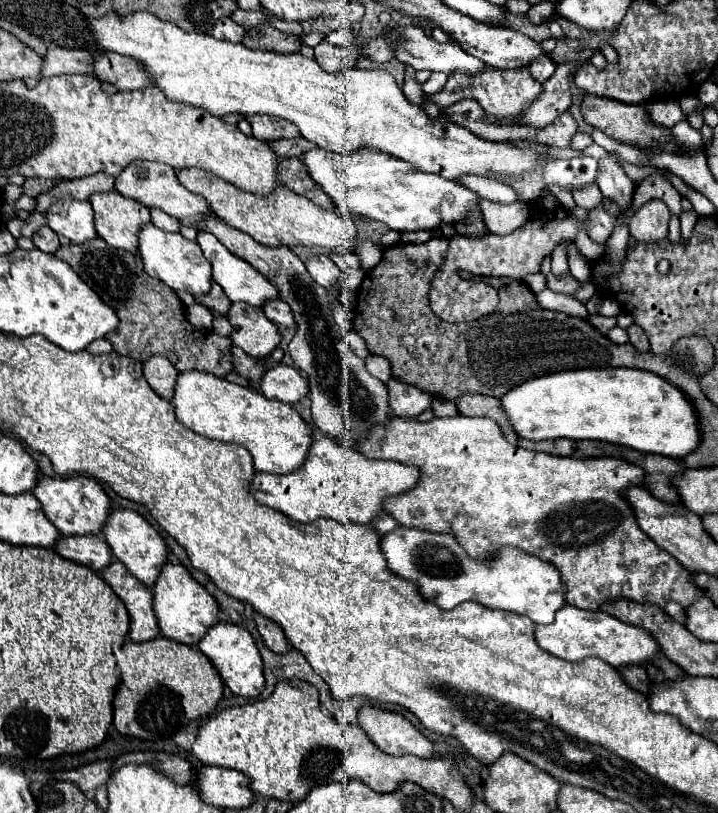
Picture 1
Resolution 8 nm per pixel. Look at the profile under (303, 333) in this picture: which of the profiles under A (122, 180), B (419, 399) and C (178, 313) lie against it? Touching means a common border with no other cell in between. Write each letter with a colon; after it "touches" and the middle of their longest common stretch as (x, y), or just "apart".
A: touches (202, 218)
B: touches (387, 399)
C: apart

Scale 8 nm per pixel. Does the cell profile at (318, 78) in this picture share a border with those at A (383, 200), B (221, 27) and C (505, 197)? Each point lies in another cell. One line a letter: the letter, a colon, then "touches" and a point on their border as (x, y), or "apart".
A: touches (390, 155)
B: touches (223, 39)
C: touches (485, 178)

